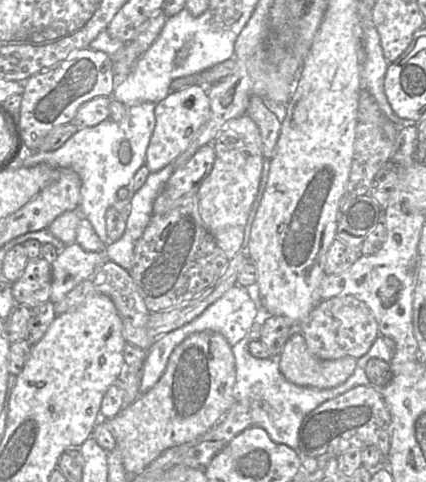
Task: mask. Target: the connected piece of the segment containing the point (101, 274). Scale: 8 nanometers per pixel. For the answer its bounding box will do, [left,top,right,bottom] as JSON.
[54,260,156,351]

